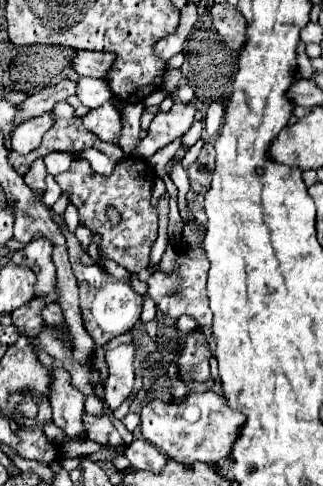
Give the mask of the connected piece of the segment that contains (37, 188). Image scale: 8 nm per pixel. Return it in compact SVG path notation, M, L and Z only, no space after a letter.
M36 160L34 164L32 164L32 168L28 170L28 174L24 176L24 182L32 188L32 192L36 194L36 198L40 200L40 194L44 192L44 188L46 188L46 182L44 182L44 178L46 178L46 166L44 166L44 162L42 160Z

